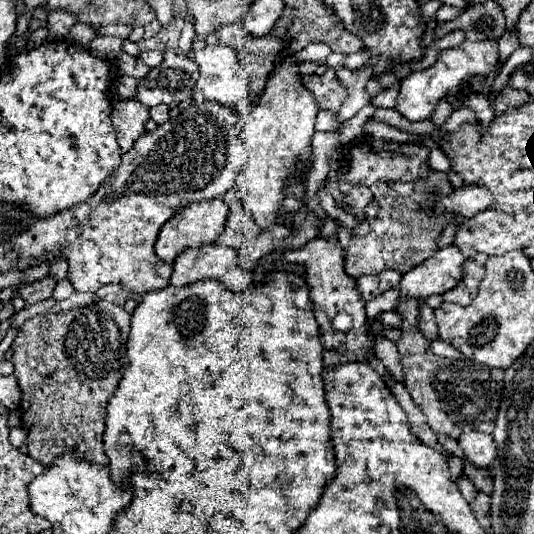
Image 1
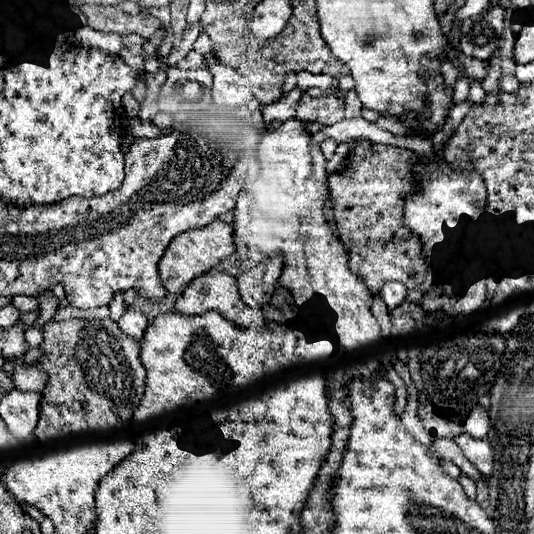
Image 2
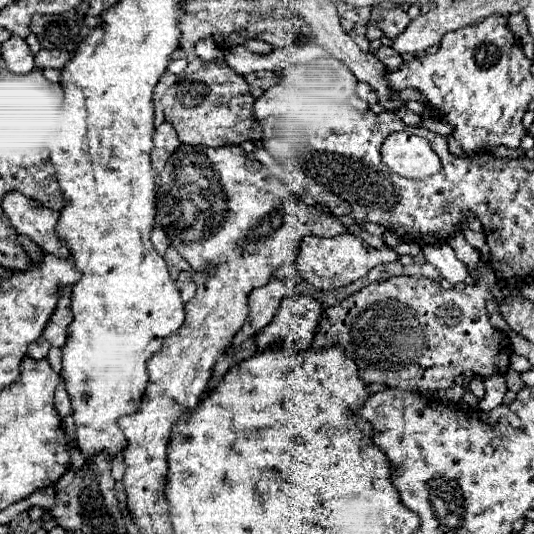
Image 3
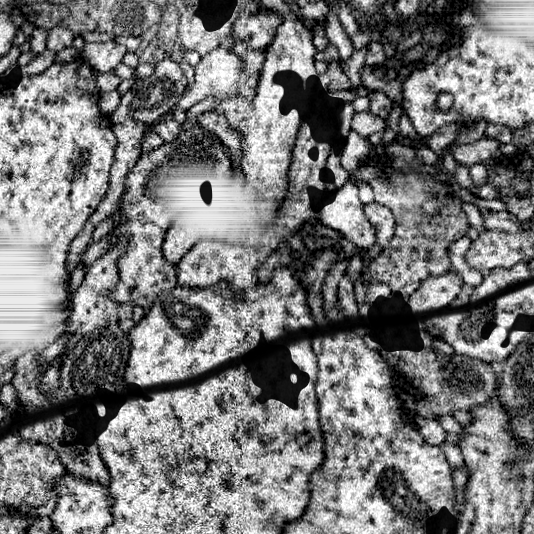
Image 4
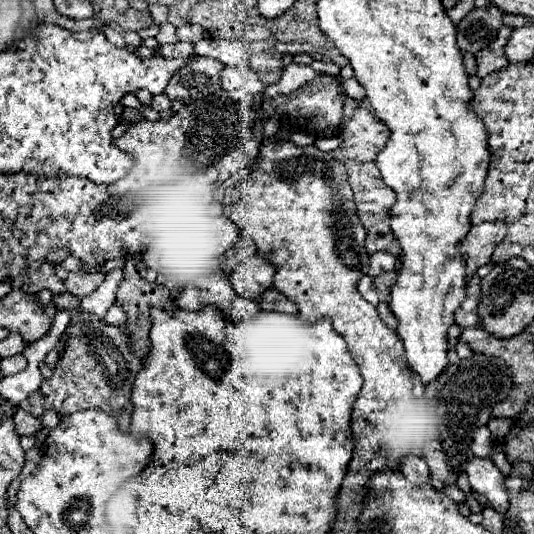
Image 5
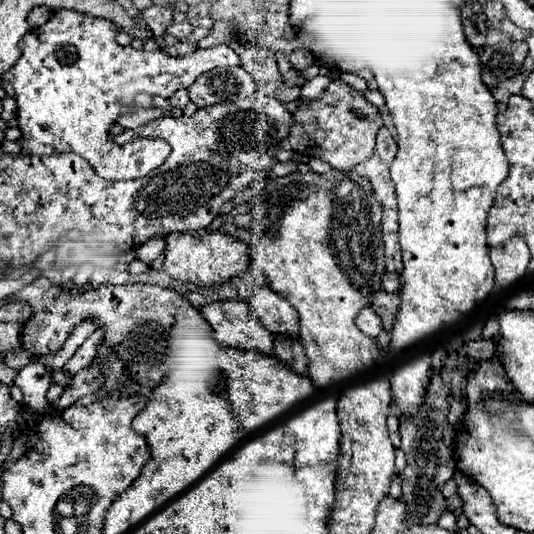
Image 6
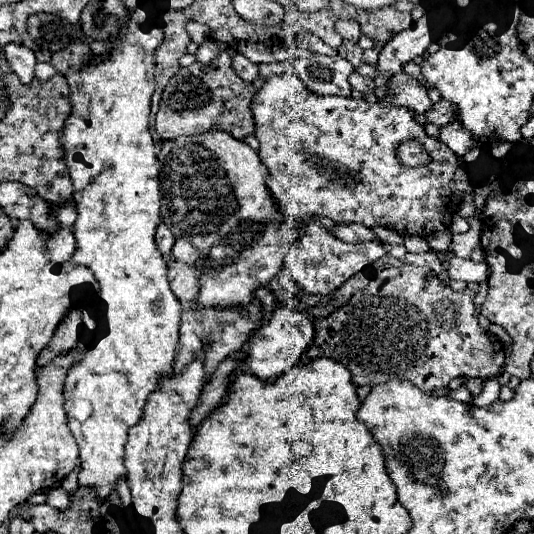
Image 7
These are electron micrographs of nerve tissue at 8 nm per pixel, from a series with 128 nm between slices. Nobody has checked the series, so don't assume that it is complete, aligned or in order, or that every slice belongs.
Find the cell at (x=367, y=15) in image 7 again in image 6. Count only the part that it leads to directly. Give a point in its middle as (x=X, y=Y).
(x=158, y=18)

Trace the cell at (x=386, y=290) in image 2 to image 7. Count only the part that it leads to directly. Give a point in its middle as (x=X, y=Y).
(x=164, y=240)

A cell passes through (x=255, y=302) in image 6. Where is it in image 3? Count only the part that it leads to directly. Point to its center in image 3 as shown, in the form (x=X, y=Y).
(x=263, y=302)

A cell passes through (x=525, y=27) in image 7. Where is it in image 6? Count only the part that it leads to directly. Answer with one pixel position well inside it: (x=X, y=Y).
(x=37, y=18)

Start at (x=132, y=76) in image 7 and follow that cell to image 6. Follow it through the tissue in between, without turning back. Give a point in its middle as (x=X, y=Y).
(x=448, y=164)

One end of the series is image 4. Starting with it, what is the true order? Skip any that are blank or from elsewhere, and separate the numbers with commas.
4, 1, 2, 5, 6, 3, 7

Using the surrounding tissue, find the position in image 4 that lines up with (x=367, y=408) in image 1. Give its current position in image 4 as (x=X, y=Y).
(x=362, y=392)

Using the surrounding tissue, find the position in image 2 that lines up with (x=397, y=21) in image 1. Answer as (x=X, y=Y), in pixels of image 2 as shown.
(x=398, y=29)

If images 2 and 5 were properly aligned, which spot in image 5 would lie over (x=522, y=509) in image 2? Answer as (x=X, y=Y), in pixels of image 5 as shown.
(x=525, y=525)

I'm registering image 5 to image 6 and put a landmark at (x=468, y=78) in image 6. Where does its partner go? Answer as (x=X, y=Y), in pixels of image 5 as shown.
(x=445, y=50)

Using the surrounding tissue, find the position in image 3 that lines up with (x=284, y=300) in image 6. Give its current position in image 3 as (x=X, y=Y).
(x=260, y=278)

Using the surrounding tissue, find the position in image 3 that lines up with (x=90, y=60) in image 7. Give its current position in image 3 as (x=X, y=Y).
(x=90, y=60)

